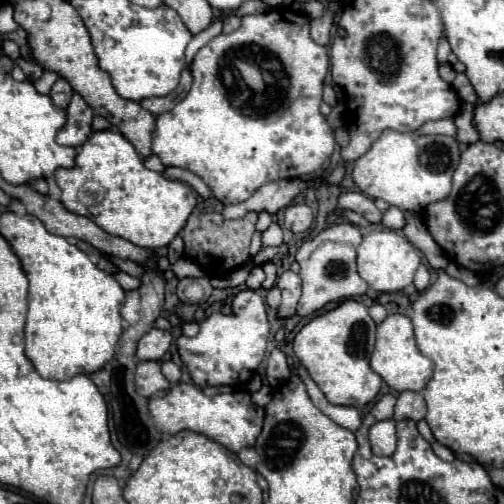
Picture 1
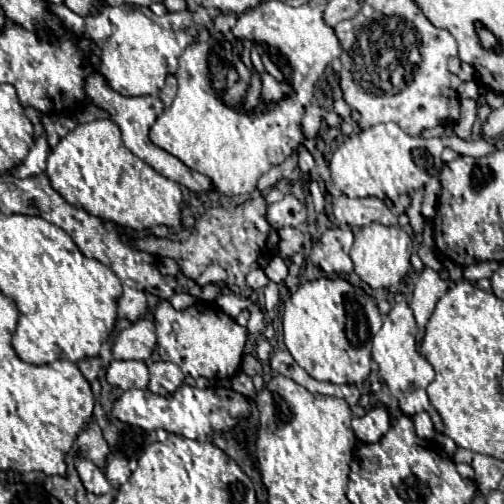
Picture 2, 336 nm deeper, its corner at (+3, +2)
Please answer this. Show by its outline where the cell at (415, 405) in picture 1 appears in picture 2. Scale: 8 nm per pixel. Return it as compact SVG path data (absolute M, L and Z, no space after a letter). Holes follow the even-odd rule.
M419 412L413 416L413 424L415 424L415 430L417 430L417 436L419 438L435 438L435 426L431 422L431 416L427 412Z

